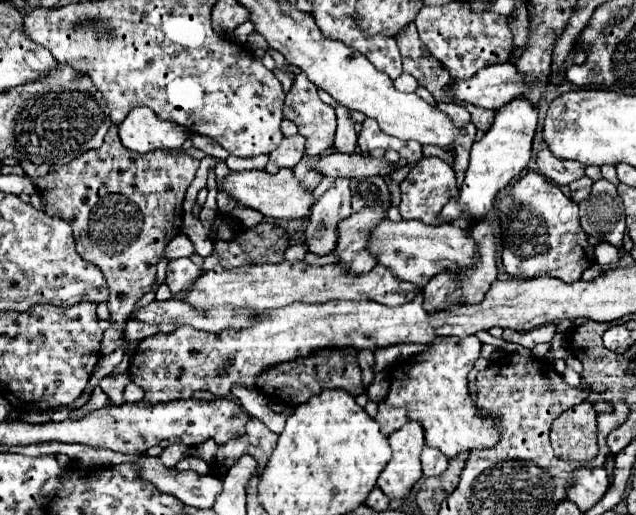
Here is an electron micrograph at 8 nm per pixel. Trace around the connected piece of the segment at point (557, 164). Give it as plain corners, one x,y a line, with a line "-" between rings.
547,148
539,152
537,168
539,168
539,174
547,176
549,180
553,180
559,186
571,184
571,182
585,176
585,166
583,164
571,162
571,160
559,160

